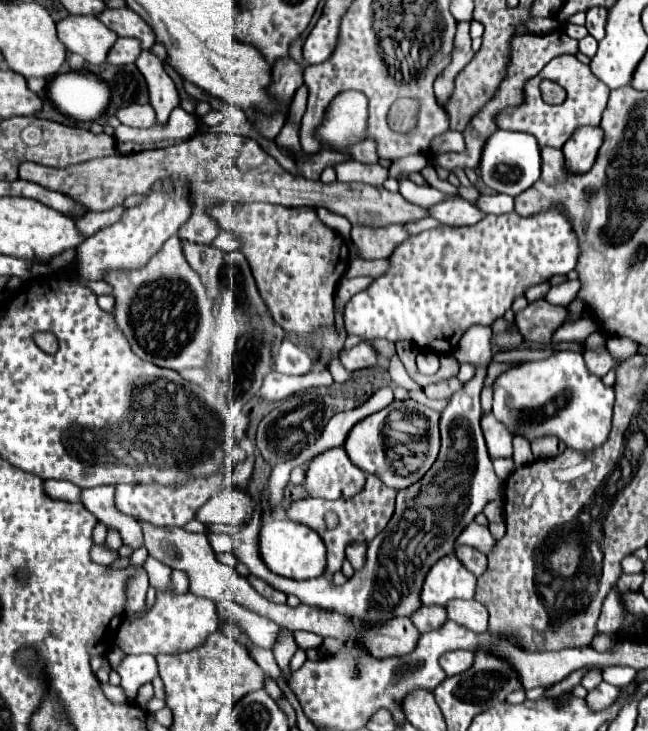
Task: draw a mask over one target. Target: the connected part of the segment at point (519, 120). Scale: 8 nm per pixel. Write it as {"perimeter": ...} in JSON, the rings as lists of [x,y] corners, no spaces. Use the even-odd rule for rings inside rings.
{"perimeter":[[[559,55],[559,57],[551,59],[537,77],[531,77],[525,83],[523,103],[519,107],[505,107],[495,117],[495,125],[499,129],[531,133],[531,135],[535,135],[539,147],[561,149],[577,127],[583,127],[583,125],[597,127],[599,125],[607,99],[609,99],[609,87],[605,87],[603,83],[599,83],[599,79],[595,79],[595,75],[591,75],[589,65],[583,65],[575,55]],[[541,79],[551,79],[551,81],[559,83],[567,91],[567,99],[561,105],[547,105],[539,93]]]}

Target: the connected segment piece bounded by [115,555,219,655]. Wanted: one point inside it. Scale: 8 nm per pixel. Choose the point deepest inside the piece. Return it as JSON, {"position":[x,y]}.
{"position":[176,623]}

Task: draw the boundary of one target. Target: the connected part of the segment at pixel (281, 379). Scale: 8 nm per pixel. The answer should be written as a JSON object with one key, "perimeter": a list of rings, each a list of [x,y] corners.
{"perimeter":[[[277,371],[269,373],[263,379],[263,387],[261,387],[261,397],[265,401],[281,401],[287,399],[289,395],[309,389],[309,387],[321,387],[321,385],[331,385],[333,377],[329,371],[319,371],[319,373],[307,373],[307,375],[299,375],[299,377],[291,377],[291,375],[281,375]]]}

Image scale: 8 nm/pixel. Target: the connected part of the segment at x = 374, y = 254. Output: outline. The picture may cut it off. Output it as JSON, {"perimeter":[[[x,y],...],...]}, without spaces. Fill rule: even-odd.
{"perimeter":[[[389,225],[383,229],[353,227],[351,231],[351,251],[357,251],[361,259],[387,259],[395,245],[409,239],[403,225]]]}

